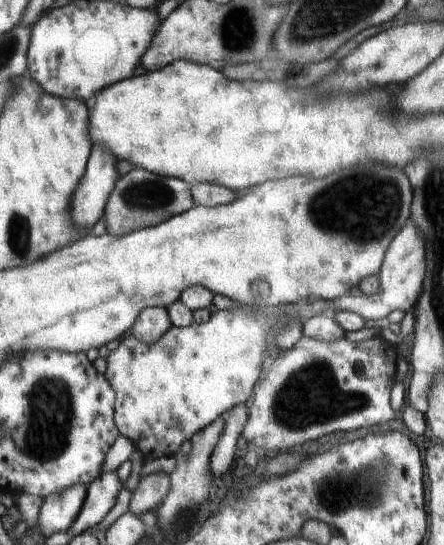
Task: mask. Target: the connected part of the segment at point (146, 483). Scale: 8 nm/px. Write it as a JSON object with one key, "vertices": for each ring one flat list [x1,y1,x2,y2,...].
{"vertices":[[167,473,141,475,139,485,132,493,129,511,140,517,141,513,154,512,170,491,170,476]]}

